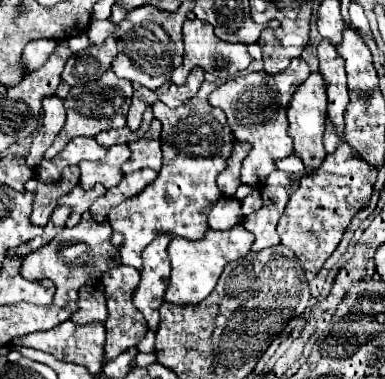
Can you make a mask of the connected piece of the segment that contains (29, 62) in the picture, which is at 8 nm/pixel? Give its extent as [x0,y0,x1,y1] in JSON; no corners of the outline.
[20,40,56,72]

